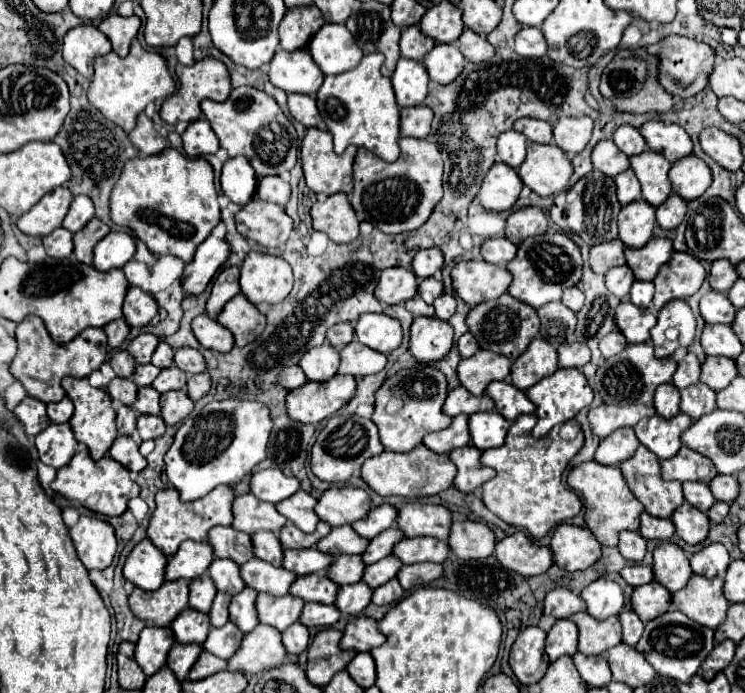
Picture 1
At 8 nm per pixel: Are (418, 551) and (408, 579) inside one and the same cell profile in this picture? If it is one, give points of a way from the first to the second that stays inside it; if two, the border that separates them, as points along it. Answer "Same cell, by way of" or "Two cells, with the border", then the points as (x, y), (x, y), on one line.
Two cells, with the border (404, 564), (412, 565), (415, 563), (424, 562), (442, 564)

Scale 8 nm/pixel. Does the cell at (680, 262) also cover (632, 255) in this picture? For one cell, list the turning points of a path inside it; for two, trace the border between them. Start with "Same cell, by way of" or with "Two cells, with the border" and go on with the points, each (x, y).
Two cells, with the border (653, 282), (653, 279), (657, 276), (659, 269), (665, 263), (667, 263), (667, 261), (671, 258), (671, 253), (673, 253), (674, 251)

